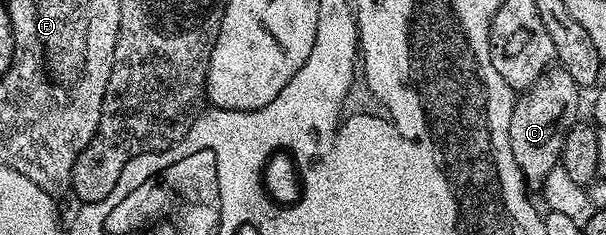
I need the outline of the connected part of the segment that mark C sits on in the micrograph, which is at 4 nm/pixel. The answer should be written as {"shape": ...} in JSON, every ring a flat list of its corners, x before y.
{"shape":[[553,65,531,86,520,92,512,104,509,113,511,153,515,153,515,161,530,192,540,192,547,173,551,173,551,169,555,169,561,162,565,132,578,118,577,94,579,88,571,79,571,73,567,73,560,65]]}

